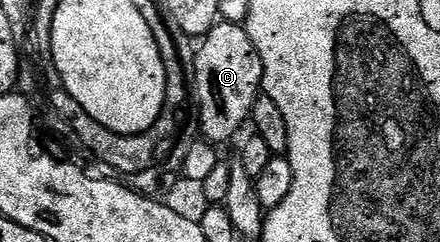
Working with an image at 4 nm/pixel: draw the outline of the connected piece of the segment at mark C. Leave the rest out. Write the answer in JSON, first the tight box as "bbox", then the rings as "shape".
{"bbox":[191,21,263,143],"shape":[[[221,21],[214,25],[212,31],[206,33],[200,42],[201,50],[197,53],[191,69],[197,72],[197,89],[195,85],[195,101],[201,104],[201,129],[204,140],[212,143],[229,141],[250,120],[253,104],[257,102],[263,86],[263,67],[259,55],[249,38],[249,32],[244,25],[233,25],[230,21]]]}

